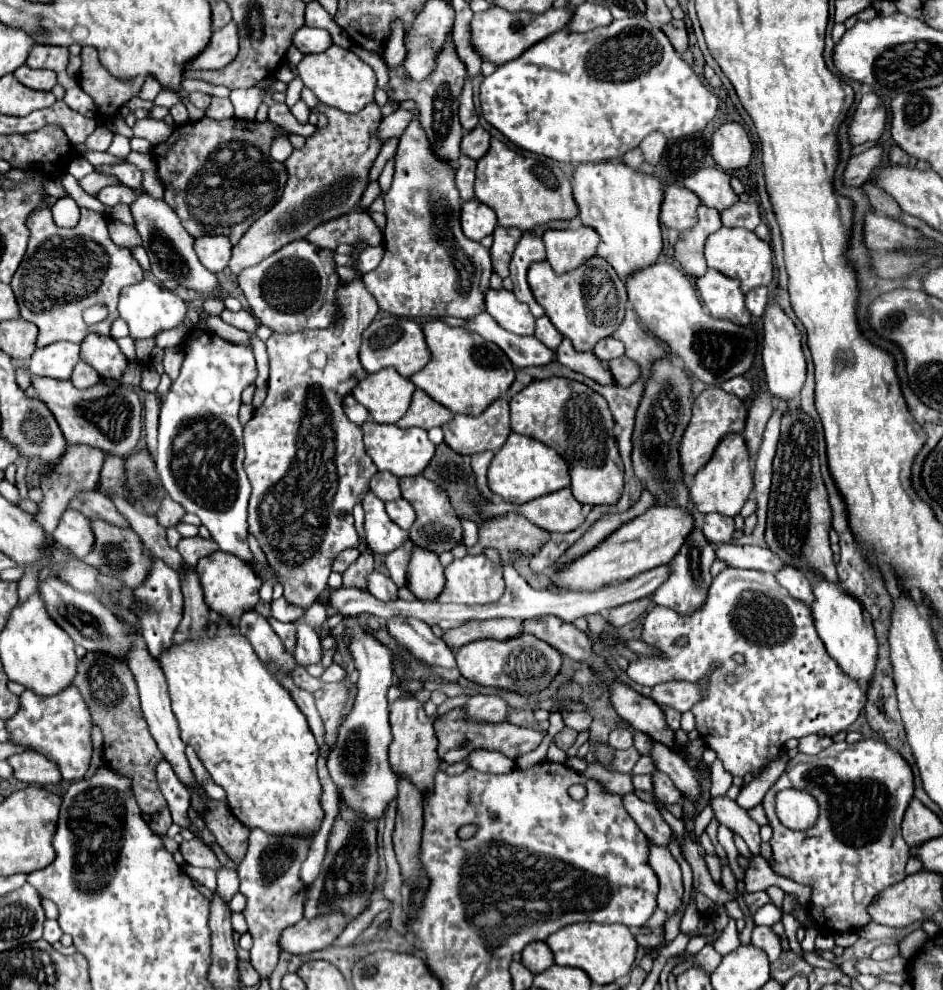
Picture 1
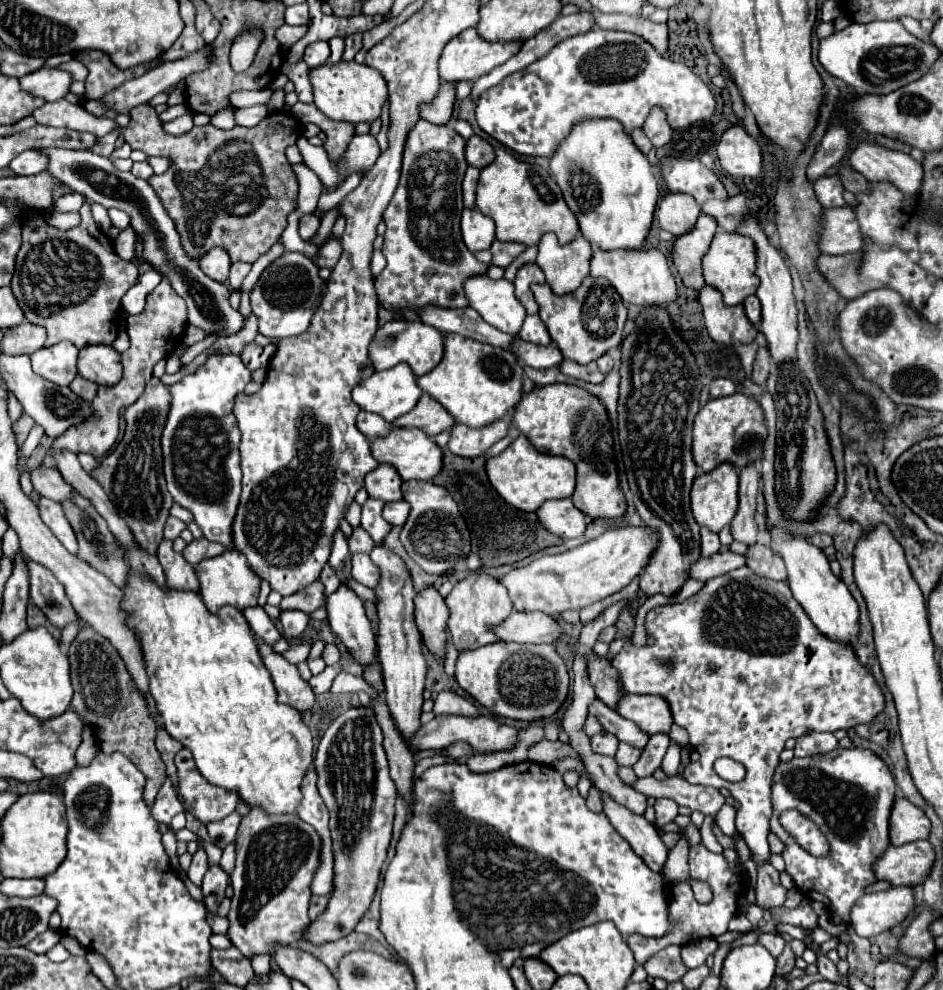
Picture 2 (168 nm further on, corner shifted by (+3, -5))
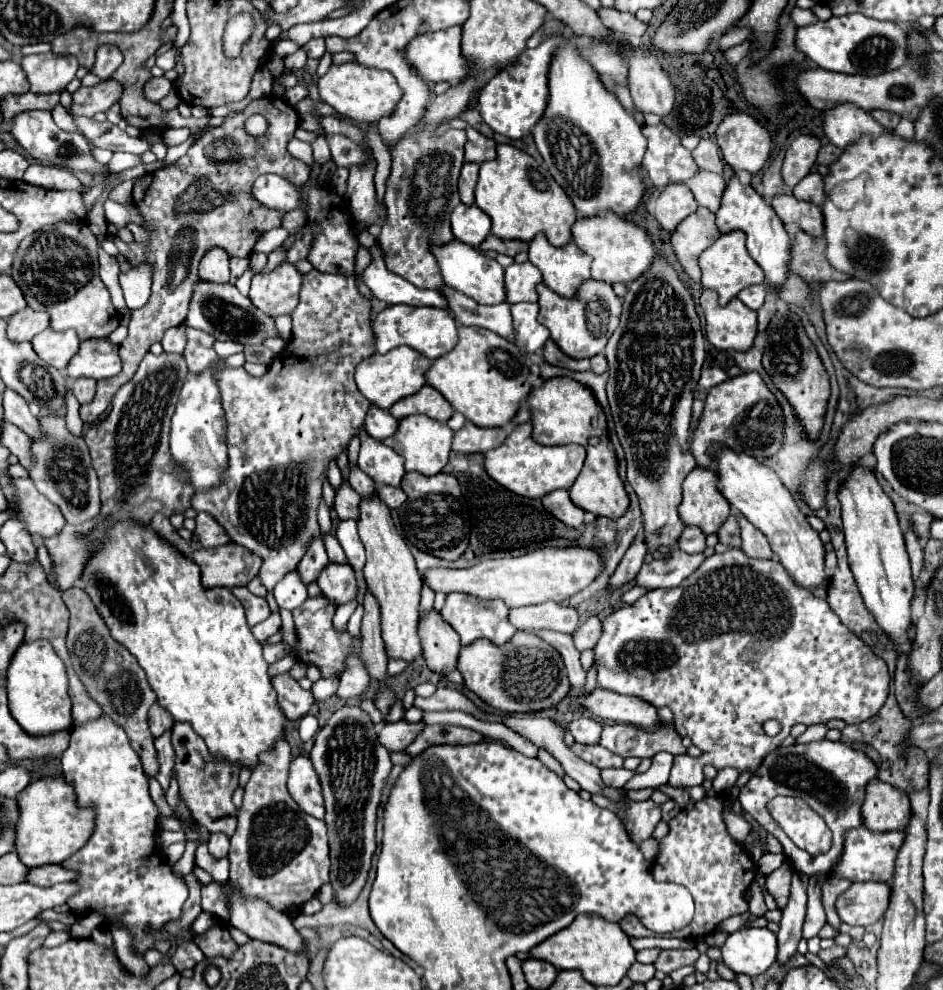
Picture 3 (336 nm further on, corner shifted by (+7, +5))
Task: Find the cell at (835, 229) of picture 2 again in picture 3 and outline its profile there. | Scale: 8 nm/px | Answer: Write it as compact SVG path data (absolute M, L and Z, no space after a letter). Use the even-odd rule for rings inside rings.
M774 196L772 208L784 224L798 224L810 236L824 236L824 214L822 208L794 196Z

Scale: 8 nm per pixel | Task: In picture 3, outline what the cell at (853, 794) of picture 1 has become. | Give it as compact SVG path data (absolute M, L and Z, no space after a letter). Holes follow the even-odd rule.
M820 740L820 742L810 742L810 744L794 744L794 746L780 746L774 752L770 752L756 774L748 780L748 784L740 790L740 804L742 808L772 836L776 836L784 848L784 856L790 860L792 868L796 872L810 876L828 876L834 870L834 864L838 864L838 856L842 856L842 844L844 836L848 832L844 820L848 814L848 808L852 804L862 804L866 784L870 780L878 778L878 766L860 750L850 748L844 742L830 742L830 740ZM778 794L796 794L798 798L804 798L806 804L810 804L828 824L828 828L834 834L832 848L826 854L810 856L806 850L800 850L794 846L794 842L780 830L780 826L770 818L766 804L778 796Z

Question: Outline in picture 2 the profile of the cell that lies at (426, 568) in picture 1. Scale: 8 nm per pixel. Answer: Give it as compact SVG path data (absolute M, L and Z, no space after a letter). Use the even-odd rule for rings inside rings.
M434 588L422 590L416 598L416 626L422 634L426 648L436 656L440 664L444 664L448 642L446 622L448 622L448 606L444 604L444 598Z

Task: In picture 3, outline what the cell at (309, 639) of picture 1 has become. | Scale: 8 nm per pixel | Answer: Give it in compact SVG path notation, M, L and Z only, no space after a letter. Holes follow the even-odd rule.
M290 572L288 576L284 576L272 592L278 602L278 608L286 608L286 610L298 608L308 598L306 586L300 582L300 576L296 572Z

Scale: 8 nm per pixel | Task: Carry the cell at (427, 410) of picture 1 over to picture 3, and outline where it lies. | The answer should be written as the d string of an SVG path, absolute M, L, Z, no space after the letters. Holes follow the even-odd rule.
M428 384L422 386L414 396L406 396L390 408L390 414L396 420L410 416L410 414L424 414L424 416L430 416L432 420L448 422L452 412L454 410L450 408L450 414L448 414L448 400Z

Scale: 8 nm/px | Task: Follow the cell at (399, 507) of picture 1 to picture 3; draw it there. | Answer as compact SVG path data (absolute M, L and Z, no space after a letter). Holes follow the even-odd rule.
M378 486L378 496L388 508L400 508L406 502L406 494L402 492L402 488L394 486Z

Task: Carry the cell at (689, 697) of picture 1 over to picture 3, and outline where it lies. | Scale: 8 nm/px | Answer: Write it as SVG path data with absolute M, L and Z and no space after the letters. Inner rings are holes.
M596 688L582 704L594 712L594 716L604 720L626 722L640 728L658 726L662 722L658 710L652 704L646 704L646 700L638 700L636 696L618 696L618 692L606 688Z

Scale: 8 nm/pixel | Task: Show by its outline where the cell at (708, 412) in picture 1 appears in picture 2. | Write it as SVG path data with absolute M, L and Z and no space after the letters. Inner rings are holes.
M736 392L732 396L708 400L706 406L698 412L694 422L694 444L692 444L694 462L702 472L712 472L724 462L742 470L744 466L762 462L766 436L768 428L764 410L760 408L756 398Z

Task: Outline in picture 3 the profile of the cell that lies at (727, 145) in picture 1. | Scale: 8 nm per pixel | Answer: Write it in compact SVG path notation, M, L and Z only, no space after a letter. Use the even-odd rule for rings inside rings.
M736 112L726 116L718 130L716 142L722 150L722 158L734 170L748 170L756 174L770 154L770 134L748 114Z

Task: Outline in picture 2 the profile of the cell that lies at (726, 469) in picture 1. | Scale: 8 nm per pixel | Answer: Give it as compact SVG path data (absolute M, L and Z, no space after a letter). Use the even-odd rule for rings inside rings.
M730 464L718 466L718 470L712 470L708 474L700 474L694 480L692 492L692 514L700 526L706 526L712 532L720 532L724 526L728 526L738 510L738 472Z

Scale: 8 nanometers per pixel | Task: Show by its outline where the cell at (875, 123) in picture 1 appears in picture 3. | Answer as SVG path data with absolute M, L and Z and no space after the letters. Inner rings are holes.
M800 136L792 142L790 150L786 152L784 158L784 168L782 168L782 176L784 182L792 188L796 186L814 166L818 150L820 150L820 140L816 136Z

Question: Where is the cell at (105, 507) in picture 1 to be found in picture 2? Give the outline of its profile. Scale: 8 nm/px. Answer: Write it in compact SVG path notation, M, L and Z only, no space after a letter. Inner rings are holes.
M36 466L34 470L30 470L30 480L40 496L46 496L54 502L62 502L62 498L70 498L72 488L68 482L64 482L64 478L56 468Z

